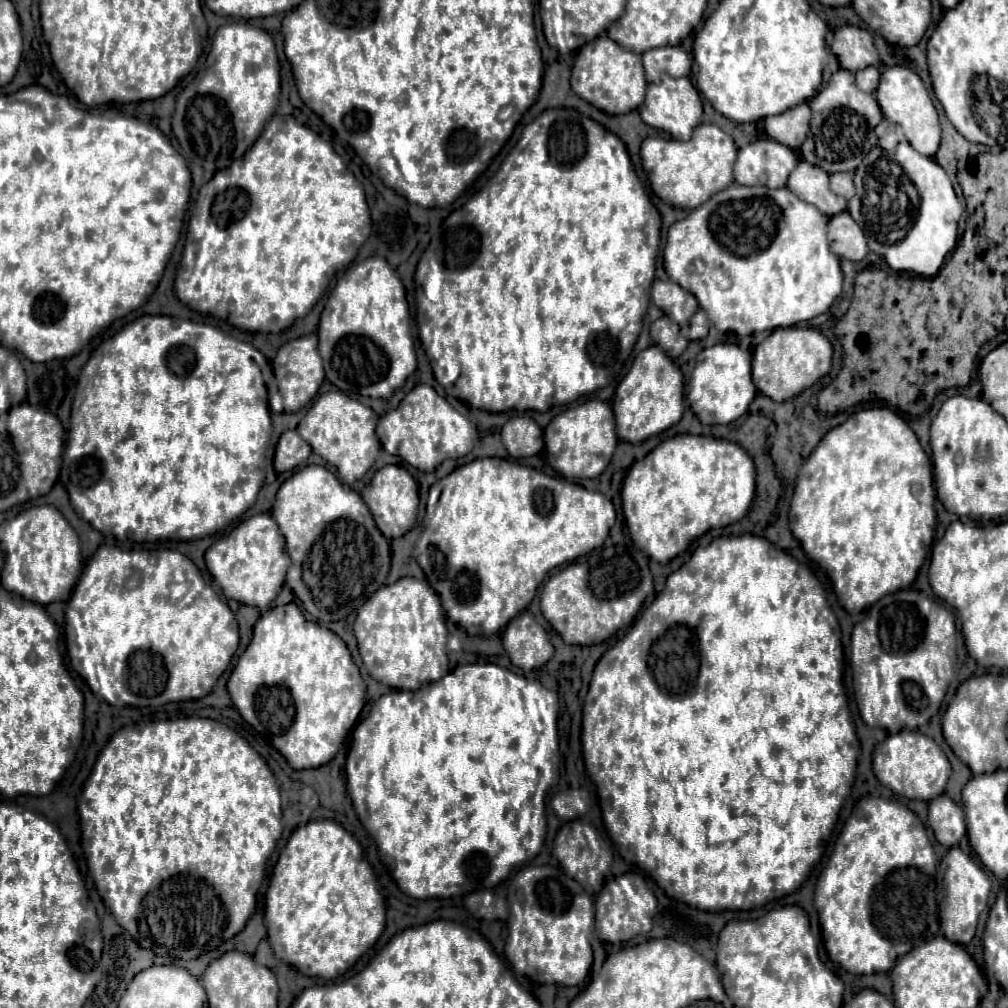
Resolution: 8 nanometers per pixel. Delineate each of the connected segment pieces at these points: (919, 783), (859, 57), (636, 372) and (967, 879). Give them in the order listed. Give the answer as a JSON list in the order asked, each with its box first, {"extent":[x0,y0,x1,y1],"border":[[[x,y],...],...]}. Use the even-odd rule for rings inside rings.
[{"extent":[874,731,952,801],"border":[[[900,731],[892,737],[888,737],[886,741],[882,741],[876,751],[874,751],[874,773],[878,777],[878,781],[882,785],[886,785],[888,789],[892,789],[898,795],[904,795],[908,799],[922,799],[922,801],[930,801],[938,795],[944,793],[946,781],[952,773],[950,761],[944,755],[944,751],[940,749],[940,745],[918,733],[918,731]]]},{"extent":[832,25,880,73],"border":[[[846,25],[834,33],[832,51],[838,57],[840,67],[852,73],[880,63],[872,35],[854,25]]]},{"extent":[614,345,684,443],"border":[[[652,345],[640,351],[632,363],[632,369],[622,379],[614,395],[614,415],[616,415],[616,431],[618,437],[630,443],[640,443],[652,435],[662,433],[670,425],[678,423],[684,411],[684,379],[682,371],[674,365],[674,361],[658,347]]]},{"extent":[935,847,990,945],"border":[[[952,847],[946,857],[940,862],[935,873],[936,886],[945,889],[945,897],[940,903],[940,926],[946,939],[958,945],[968,945],[976,933],[978,915],[988,903],[990,895],[990,879],[988,875],[968,857],[962,853],[960,847]]]}]

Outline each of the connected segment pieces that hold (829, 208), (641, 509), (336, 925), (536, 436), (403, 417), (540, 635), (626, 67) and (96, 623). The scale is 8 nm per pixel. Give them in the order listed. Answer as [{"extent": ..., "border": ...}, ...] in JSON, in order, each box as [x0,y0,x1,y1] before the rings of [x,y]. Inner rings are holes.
[{"extent":[786,161,846,217],"border":[[[800,161],[796,165],[796,169],[790,173],[786,187],[794,195],[798,195],[802,201],[816,205],[828,217],[846,211],[846,199],[842,199],[840,195],[834,195],[830,191],[826,171],[822,171],[820,167],[814,167],[806,161]]]},{"extent":[622,435,754,565],"border":[[[676,435],[630,467],[622,485],[626,527],[638,549],[666,565],[700,533],[740,521],[752,505],[754,489],[754,461],[738,443]]]},{"extent":[266,821,386,979],"border":[[[310,821],[298,827],[280,853],[266,893],[266,927],[272,951],[284,963],[296,967],[302,975],[336,979],[344,975],[360,955],[372,947],[386,925],[384,897],[376,887],[376,877],[358,841],[336,821]]]},{"extent":[502,417,544,459],"border":[[[512,417],[502,427],[502,443],[516,459],[532,457],[544,447],[542,429],[530,417]]]},{"extent":[376,385,472,471],"border":[[[416,385],[400,403],[398,409],[380,417],[376,435],[382,447],[406,459],[420,471],[434,471],[444,459],[458,459],[472,451],[472,425],[430,385]]]},{"extent":[502,611,554,671],"border":[[[530,611],[520,613],[508,623],[502,641],[510,661],[524,671],[548,663],[554,655],[554,647],[548,641],[546,629],[536,623]]]},{"extent":[572,35,646,115],"border":[[[600,35],[592,43],[586,43],[577,53],[572,67],[572,89],[584,101],[592,103],[596,109],[608,115],[624,115],[634,111],[646,95],[646,77],[642,67],[642,57],[614,43],[610,37]]]},{"extent":[66,547,240,707],"border":[[[100,547],[96,551],[96,555],[92,557],[86,564],[84,571],[74,587],[70,599],[67,601],[66,607],[66,647],[68,647],[68,657],[70,657],[70,665],[72,669],[76,669],[90,685],[90,689],[94,695],[100,695],[106,703],[114,705],[114,707],[124,707],[124,705],[134,705],[134,707],[142,707],[142,705],[166,705],[170,702],[186,701],[186,699],[200,699],[204,695],[208,695],[212,691],[212,687],[216,685],[218,677],[228,669],[232,655],[238,649],[240,643],[240,635],[238,635],[238,623],[234,613],[230,611],[230,607],[226,605],[226,601],[222,601],[212,588],[210,582],[206,581],[197,567],[178,550],[160,549],[145,550],[132,549],[123,550],[118,547]],[[134,575],[138,575],[138,585],[128,589],[126,583],[128,579],[132,579]]]}]

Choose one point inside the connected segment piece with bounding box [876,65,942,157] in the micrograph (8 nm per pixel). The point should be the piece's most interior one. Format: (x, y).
(904, 100)

